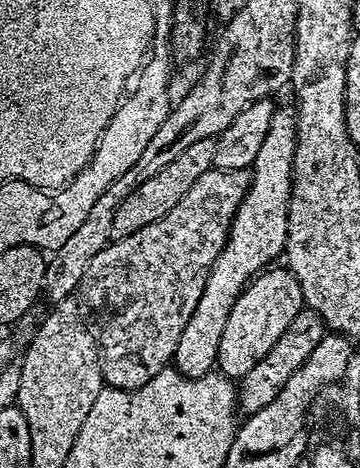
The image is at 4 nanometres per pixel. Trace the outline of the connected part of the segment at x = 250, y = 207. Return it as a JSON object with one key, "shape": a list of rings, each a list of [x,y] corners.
{"shape":[[[275,110],[268,137],[264,137],[264,145],[260,145],[260,153],[256,153],[252,164],[250,188],[247,189],[234,215],[234,221],[230,224],[226,247],[210,269],[204,293],[200,297],[200,305],[196,305],[196,313],[188,317],[188,325],[184,325],[180,341],[176,341],[172,363],[181,378],[198,379],[215,370],[224,325],[239,295],[247,286],[246,281],[265,268],[271,262],[270,258],[281,256],[285,252],[288,229],[286,204],[290,201],[294,150],[297,144],[295,112]]]}

